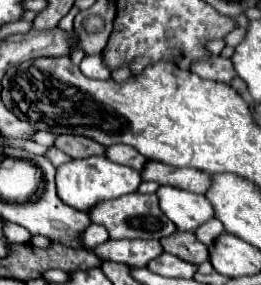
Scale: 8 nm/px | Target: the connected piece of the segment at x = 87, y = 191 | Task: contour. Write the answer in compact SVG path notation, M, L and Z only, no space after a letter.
M92 156L86 160L72 160L68 164L62 164L56 172L56 186L58 186L58 196L64 204L82 210L82 212L90 212L90 208L94 208L100 202L136 192L138 186L142 184L140 172L134 172L134 168L130 166L122 166L116 164L112 160L108 160L106 156Z

